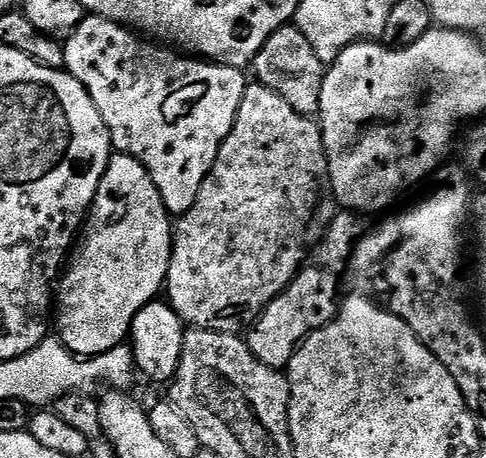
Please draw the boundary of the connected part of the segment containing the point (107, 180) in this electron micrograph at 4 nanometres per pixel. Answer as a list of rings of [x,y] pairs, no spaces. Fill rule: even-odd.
[[[115,152],[109,158],[109,166],[105,166],[105,174],[97,186],[95,201],[91,203],[90,213],[81,229],[81,235],[70,253],[69,259],[65,264],[65,271],[60,275],[57,281],[57,324],[59,320],[58,339],[64,348],[76,358],[90,358],[100,356],[109,350],[120,347],[128,339],[131,323],[136,314],[138,314],[145,305],[151,303],[164,291],[167,282],[167,267],[171,261],[171,242],[173,239],[173,220],[169,215],[167,208],[163,204],[161,194],[145,166],[137,162],[137,158],[127,155],[126,152]]]

